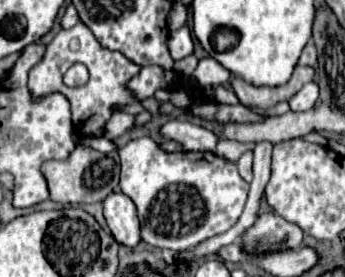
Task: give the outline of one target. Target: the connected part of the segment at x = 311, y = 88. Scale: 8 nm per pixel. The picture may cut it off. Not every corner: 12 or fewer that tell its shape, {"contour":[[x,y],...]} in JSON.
{"contour":[[314,82],[290,100],[294,112],[304,112],[314,106],[318,98],[318,86]]}

